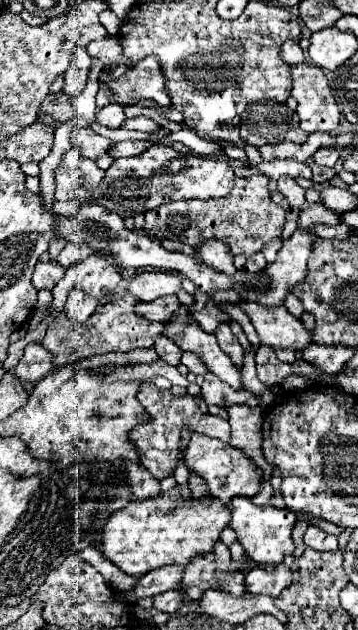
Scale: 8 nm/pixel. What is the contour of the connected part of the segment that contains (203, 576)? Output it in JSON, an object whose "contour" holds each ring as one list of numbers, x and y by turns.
{"contour":[[215,544,213,552,195,556,191,564,185,564,183,572,183,590,191,600,199,600,201,594,209,588,227,590,235,596,245,592,245,574,231,572,231,556,225,544]]}

